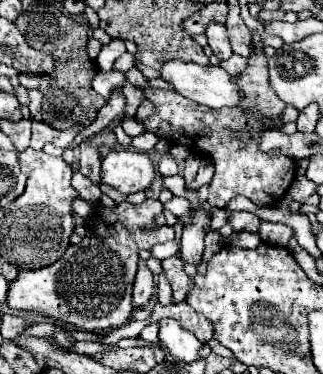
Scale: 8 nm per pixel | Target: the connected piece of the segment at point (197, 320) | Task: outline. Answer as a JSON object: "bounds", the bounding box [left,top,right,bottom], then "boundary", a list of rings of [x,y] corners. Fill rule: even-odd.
{"bounds":[145,301,213,343],"boundary":[[[185,301],[183,303],[175,303],[175,305],[167,305],[167,307],[157,303],[155,309],[153,309],[153,315],[145,323],[149,323],[149,321],[155,323],[155,321],[161,321],[165,317],[177,319],[179,325],[183,329],[191,331],[201,343],[213,339],[213,325],[209,323],[209,319],[205,319],[201,313],[193,311],[193,307],[189,307]]]}

